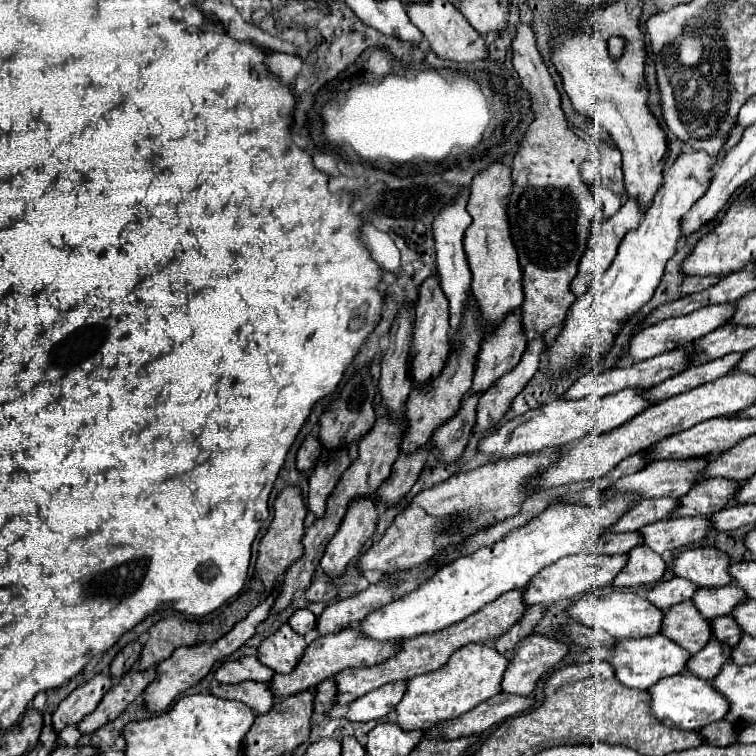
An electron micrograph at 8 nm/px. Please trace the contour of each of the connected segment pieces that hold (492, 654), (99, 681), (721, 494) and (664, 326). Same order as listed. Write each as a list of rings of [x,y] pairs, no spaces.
[[[465,644],[445,666],[435,672],[415,676],[407,682],[407,692],[397,704],[397,724],[403,730],[431,730],[439,722],[455,720],[457,716],[473,710],[477,704],[501,692],[501,680],[509,660],[489,644]]]
[[[97,674],[83,688],[77,688],[65,698],[53,712],[53,730],[61,732],[67,726],[79,724],[87,714],[91,714],[101,702],[103,694],[113,686],[111,676]]]
[[[707,478],[695,484],[689,494],[679,498],[679,510],[673,516],[711,516],[735,500],[741,482],[729,478]]]
[[[717,304],[717,306],[705,306],[701,310],[695,310],[695,312],[687,314],[687,316],[681,316],[681,318],[669,318],[669,320],[661,320],[657,324],[651,324],[631,338],[631,348],[627,352],[627,358],[633,358],[633,360],[641,362],[641,360],[659,356],[663,352],[675,350],[679,346],[687,346],[693,340],[699,340],[701,336],[705,336],[705,332],[713,332],[719,326],[723,326],[725,322],[729,322],[733,318],[733,312],[735,312],[733,304]]]

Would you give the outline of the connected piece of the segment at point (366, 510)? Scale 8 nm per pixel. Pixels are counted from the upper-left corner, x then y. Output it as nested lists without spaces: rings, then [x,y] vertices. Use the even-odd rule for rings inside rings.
[[[369,496],[369,500],[353,500],[353,504],[349,504],[349,512],[337,530],[337,536],[333,536],[327,544],[319,564],[329,578],[339,578],[345,574],[347,566],[361,554],[361,548],[373,536],[375,522],[377,504],[373,496]]]

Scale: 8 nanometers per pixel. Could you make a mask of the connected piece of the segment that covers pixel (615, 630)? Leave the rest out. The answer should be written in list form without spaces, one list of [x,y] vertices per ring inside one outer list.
[[[613,592],[613,594],[601,596],[601,598],[595,598],[595,594],[585,594],[581,600],[571,604],[569,616],[575,618],[583,626],[589,626],[593,630],[603,628],[609,634],[613,634],[617,640],[625,640],[625,638],[659,634],[661,620],[665,614],[663,614],[663,610],[657,610],[647,598],[643,598],[635,592]]]

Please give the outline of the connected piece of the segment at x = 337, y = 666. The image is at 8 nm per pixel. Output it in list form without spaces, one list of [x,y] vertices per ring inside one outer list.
[[[347,626],[339,632],[317,636],[305,650],[303,658],[299,660],[297,668],[291,674],[275,674],[271,680],[271,690],[275,696],[291,696],[297,692],[303,692],[307,688],[315,688],[327,678],[333,678],[337,672],[345,668],[359,668],[359,666],[375,666],[385,662],[393,652],[397,652],[401,644],[381,644],[381,640],[365,640],[361,632],[357,632],[355,626]]]

